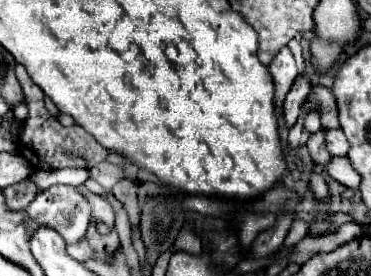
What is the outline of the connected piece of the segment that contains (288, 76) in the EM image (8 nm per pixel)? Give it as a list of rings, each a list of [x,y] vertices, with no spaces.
[[[284,46],[276,56],[274,56],[274,62],[270,62],[270,72],[272,72],[272,78],[274,78],[274,86],[276,86],[276,96],[274,96],[274,104],[280,106],[298,74],[298,68],[296,68],[296,60],[290,52],[288,46]]]

